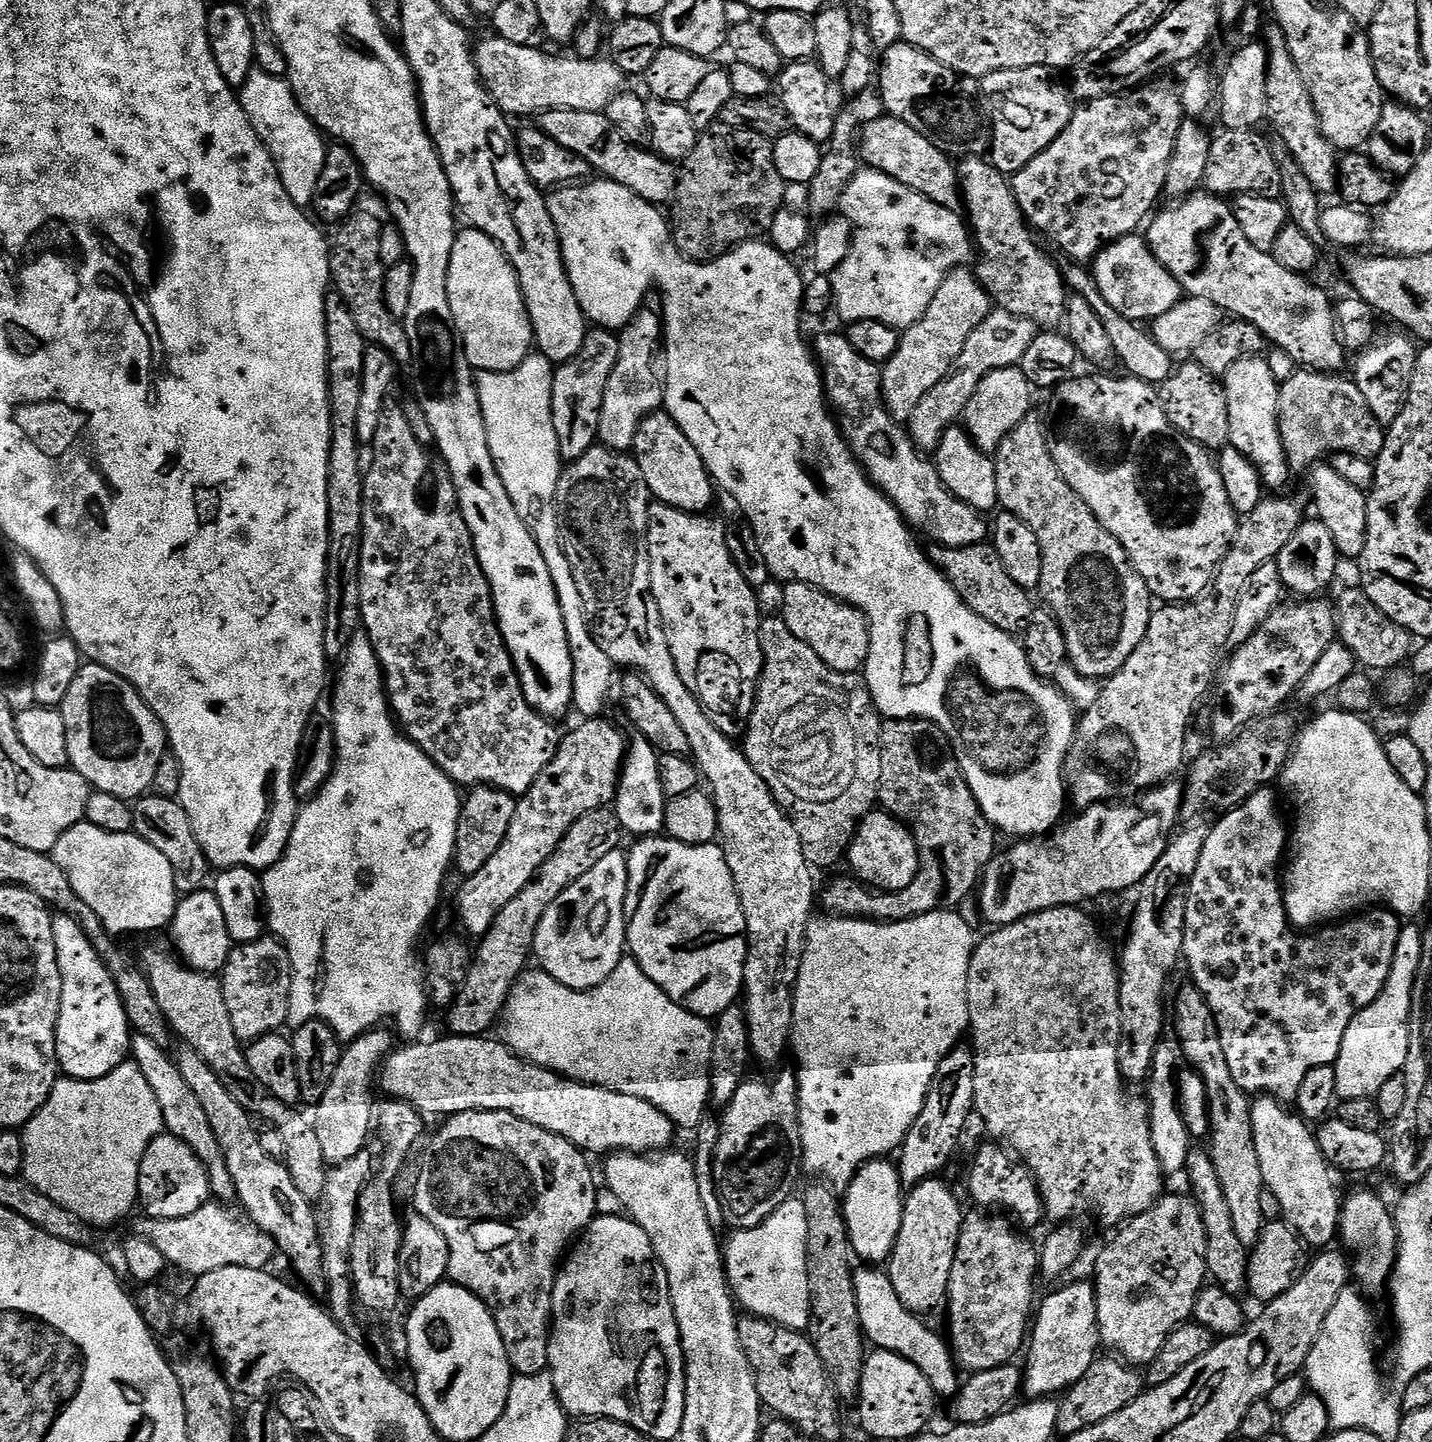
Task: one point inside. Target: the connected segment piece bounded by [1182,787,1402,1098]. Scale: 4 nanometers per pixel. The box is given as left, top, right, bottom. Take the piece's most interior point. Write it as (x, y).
(1283, 1002)

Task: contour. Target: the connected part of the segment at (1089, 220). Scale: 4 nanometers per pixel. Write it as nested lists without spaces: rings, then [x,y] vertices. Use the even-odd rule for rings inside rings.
[[[1148,87],[1081,103],[1062,135],[1022,170],[1011,173],[1012,193],[1024,219],[1041,237],[1049,236],[1069,256],[1067,259],[1078,265],[1091,265],[1108,244],[1133,235],[1139,229],[1136,227],[1153,215],[1160,196],[1165,195],[1166,174],[1186,113],[1177,93],[1175,96],[1168,88]]]

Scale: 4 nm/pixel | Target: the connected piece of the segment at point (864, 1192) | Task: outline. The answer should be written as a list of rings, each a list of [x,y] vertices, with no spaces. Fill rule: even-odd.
[[[881,1158],[871,1160],[863,1168],[857,1171],[855,1179],[847,1187],[845,1196],[842,1196],[842,1211],[844,1221],[848,1227],[848,1241],[852,1243],[852,1251],[861,1261],[867,1262],[872,1266],[880,1266],[887,1261],[892,1254],[892,1248],[896,1245],[898,1232],[902,1226],[904,1217],[904,1201],[906,1199],[906,1188],[902,1183],[902,1177],[895,1163],[891,1164],[891,1159]]]

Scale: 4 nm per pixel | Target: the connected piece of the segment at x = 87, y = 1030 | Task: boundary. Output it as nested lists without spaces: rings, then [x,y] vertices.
[[[57,915],[52,922],[54,930],[54,946],[58,958],[58,970],[62,978],[62,998],[60,999],[60,1018],[56,1023],[56,1059],[61,1065],[69,1068],[69,1073],[84,1078],[91,1068],[97,1073],[113,1072],[120,1064],[129,1059],[132,1050],[133,1029],[130,1027],[127,1010],[118,986],[104,964],[92,939],[82,930],[82,926],[72,916]]]

